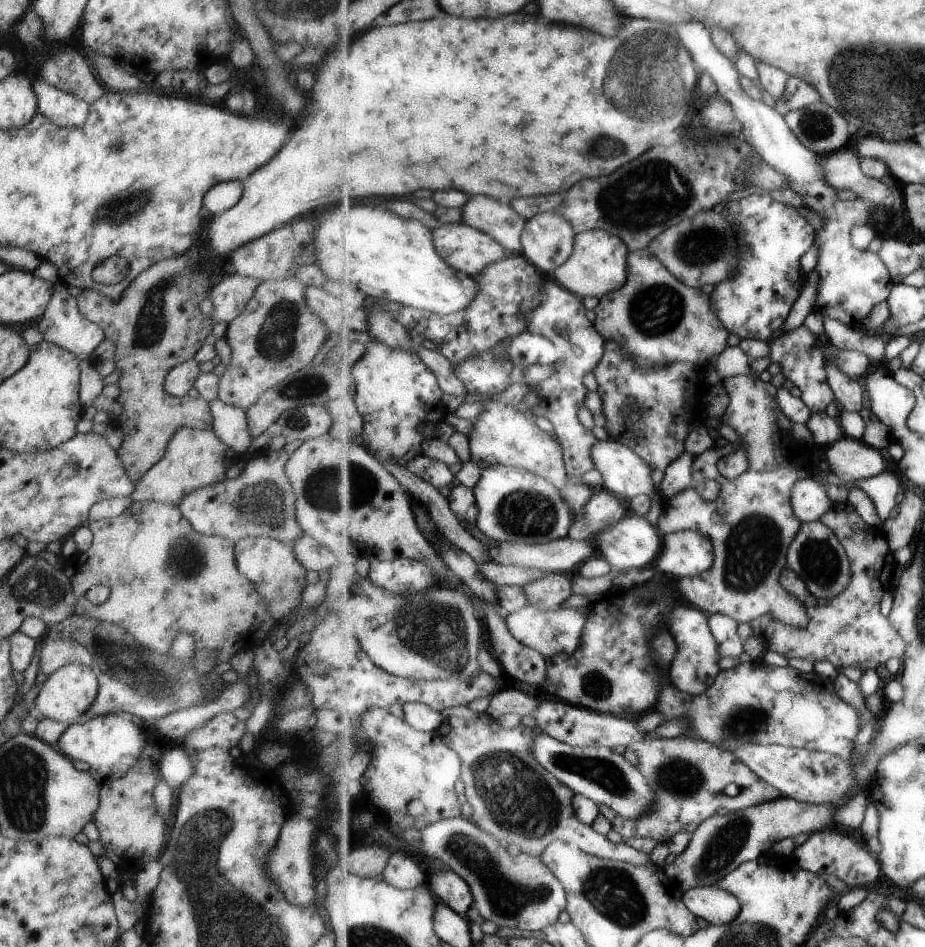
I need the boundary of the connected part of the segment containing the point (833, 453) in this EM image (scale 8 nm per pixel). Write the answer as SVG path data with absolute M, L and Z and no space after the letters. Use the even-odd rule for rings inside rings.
M847 434L827 448L826 461L829 469L848 484L878 476L888 470L888 458L879 448L869 445Z

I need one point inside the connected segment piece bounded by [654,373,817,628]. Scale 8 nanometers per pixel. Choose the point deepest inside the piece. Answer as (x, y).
(753, 522)

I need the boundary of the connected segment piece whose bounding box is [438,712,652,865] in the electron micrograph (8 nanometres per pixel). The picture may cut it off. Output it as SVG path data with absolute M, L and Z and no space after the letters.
M488 712L480 718L448 717L438 732L444 742L462 756L464 762L462 780L467 784L467 795L476 808L474 820L488 830L490 834L498 836L500 840L508 838L509 844L521 846L522 852L541 857L546 849L557 840L563 840L580 846L582 850L604 859L630 862L636 865L652 863L652 856L642 850L637 850L626 844L617 844L608 838L607 834L598 832L593 824L586 824L578 816L575 806L577 794L564 784L553 772L550 772L534 754L534 740L538 734L536 728L524 726L505 727L500 720Z

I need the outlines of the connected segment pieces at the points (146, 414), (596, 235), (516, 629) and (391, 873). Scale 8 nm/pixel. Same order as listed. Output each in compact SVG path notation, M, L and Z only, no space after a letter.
M198 248L188 250L186 254L178 254L172 258L162 259L154 262L150 268L142 270L140 274L124 290L122 298L110 300L103 294L93 290L84 290L78 296L80 312L94 324L100 326L105 332L105 338L116 344L115 368L120 370L117 381L120 386L120 396L117 401L122 404L123 412L119 418L112 423L124 434L122 446L118 448L118 456L122 466L126 470L126 476L134 484L142 480L142 475L150 470L166 452L166 446L170 438L182 428L196 428L200 430L213 430L214 418L210 410L209 402L202 397L190 397L189 395L175 397L170 396L164 390L166 375L175 366L188 362L194 358L194 354L204 344L204 339L212 334L212 324L200 310L200 302L209 296L210 276L202 268L204 260L198 263Z
M602 229L584 231L576 238L576 248L572 258L560 266L553 275L580 296L604 298L606 294L616 292L628 284L631 251L621 236L610 234Z
M532 604L507 617L510 630L518 640L541 652L547 659L566 652L576 654L585 636L585 626L589 622L589 610L578 607L559 607L554 610L542 610Z
M406 852L394 854L386 870L388 882L394 882L394 886L404 889L418 888L427 883L430 877L429 869L426 868L426 874L424 874L422 866L418 862L414 864L414 858L417 858L414 854L406 854Z

